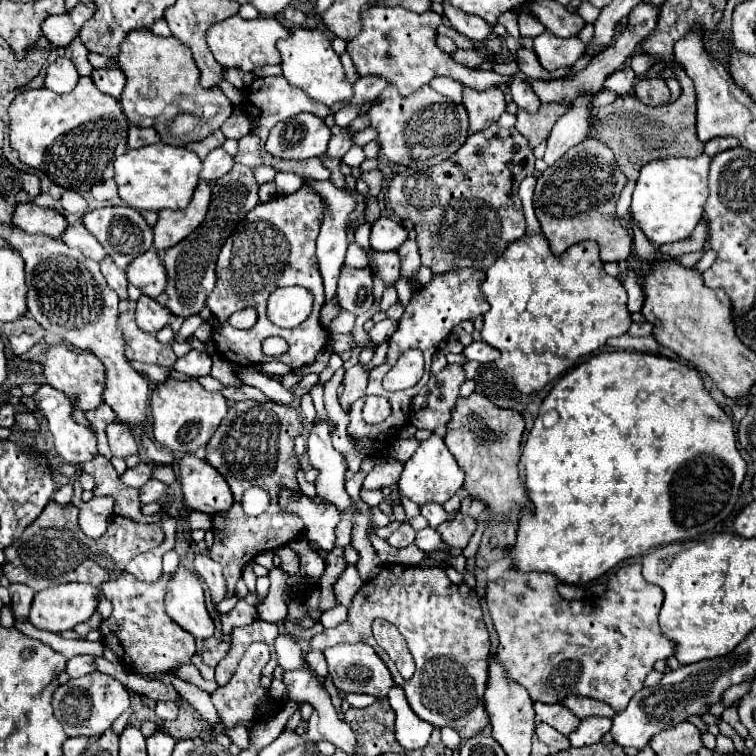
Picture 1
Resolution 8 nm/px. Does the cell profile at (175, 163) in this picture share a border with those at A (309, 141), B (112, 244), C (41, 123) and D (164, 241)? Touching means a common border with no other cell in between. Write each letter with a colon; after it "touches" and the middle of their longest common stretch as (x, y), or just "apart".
A: apart
B: touches (133, 208)
C: touches (113, 163)
D: touches (186, 206)

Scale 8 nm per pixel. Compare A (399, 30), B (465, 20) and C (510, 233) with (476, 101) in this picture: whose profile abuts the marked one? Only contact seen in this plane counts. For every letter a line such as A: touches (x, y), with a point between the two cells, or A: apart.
A: touches (482, 90)
B: apart
C: touches (483, 128)

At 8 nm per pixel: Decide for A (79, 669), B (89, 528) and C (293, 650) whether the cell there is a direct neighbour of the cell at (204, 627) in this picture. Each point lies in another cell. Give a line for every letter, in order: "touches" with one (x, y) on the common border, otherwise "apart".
A: apart
B: apart
C: apart

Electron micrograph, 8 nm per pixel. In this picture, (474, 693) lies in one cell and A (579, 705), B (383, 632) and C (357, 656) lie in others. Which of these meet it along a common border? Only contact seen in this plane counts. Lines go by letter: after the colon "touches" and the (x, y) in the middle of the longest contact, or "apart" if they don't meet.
A: apart
B: touches (400, 635)
C: touches (354, 643)

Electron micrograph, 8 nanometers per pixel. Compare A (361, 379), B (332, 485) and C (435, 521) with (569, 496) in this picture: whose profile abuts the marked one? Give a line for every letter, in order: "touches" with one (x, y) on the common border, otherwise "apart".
A: apart
B: apart
C: apart

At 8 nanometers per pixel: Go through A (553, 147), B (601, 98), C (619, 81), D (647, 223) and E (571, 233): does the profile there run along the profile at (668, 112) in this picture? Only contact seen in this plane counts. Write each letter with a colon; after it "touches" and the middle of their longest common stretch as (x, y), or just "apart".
A: touches (587, 122)
B: touches (607, 105)
C: touches (625, 95)
D: touches (666, 158)
E: touches (613, 155)

